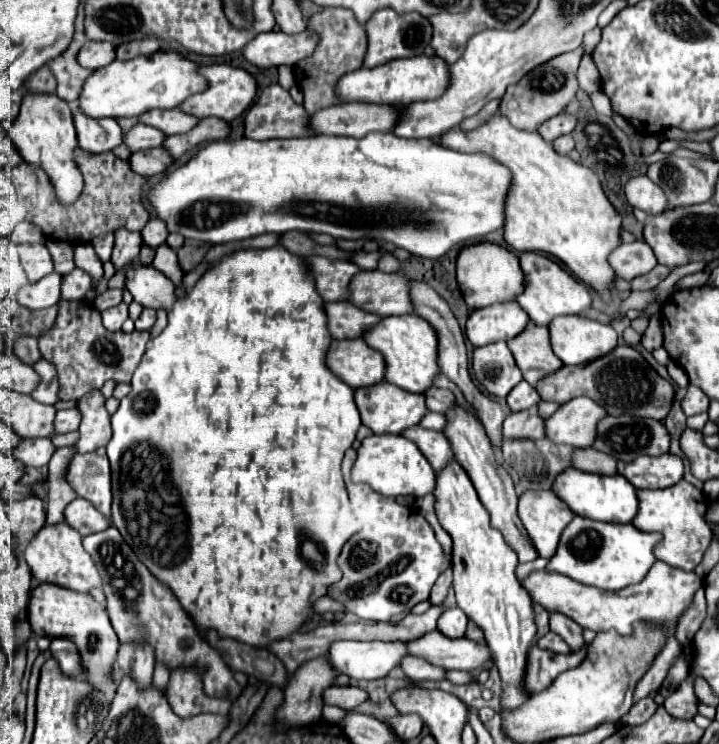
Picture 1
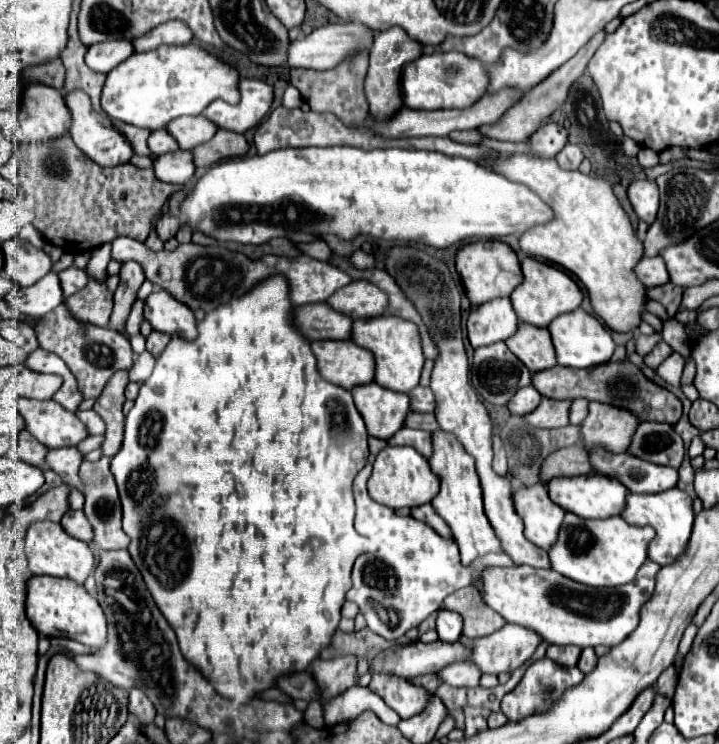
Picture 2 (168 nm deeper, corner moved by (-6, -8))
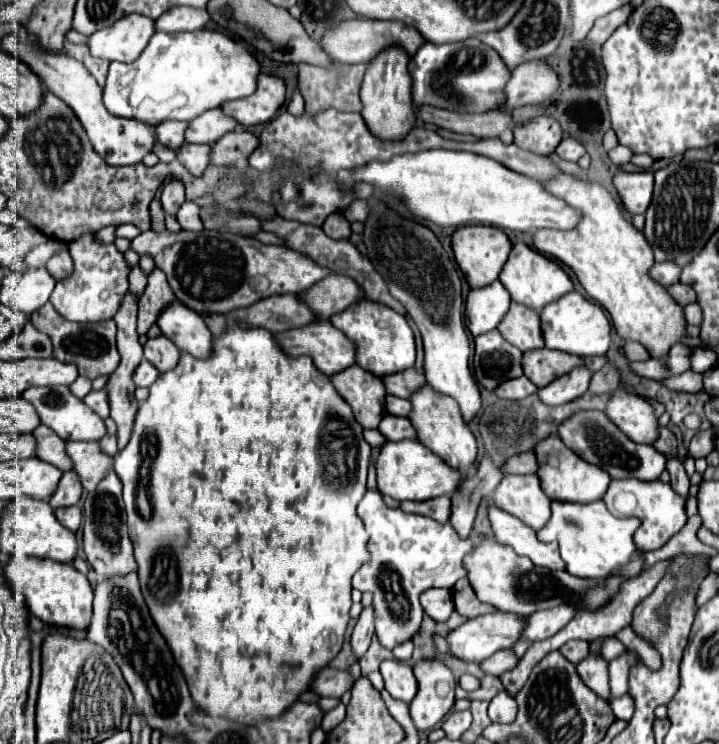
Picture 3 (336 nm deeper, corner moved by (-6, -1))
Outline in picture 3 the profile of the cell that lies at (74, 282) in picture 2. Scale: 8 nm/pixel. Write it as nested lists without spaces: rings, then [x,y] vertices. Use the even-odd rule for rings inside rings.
[[[61,248],[57,254],[53,254],[49,258],[49,262],[45,264],[45,268],[49,270],[49,274],[55,278],[55,280],[63,280],[71,274],[71,268],[73,268],[73,260],[69,256],[69,250],[67,248]]]

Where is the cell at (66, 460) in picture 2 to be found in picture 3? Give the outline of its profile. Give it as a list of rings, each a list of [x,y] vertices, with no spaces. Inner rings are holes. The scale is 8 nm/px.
[[[67,442],[67,454],[75,462],[75,472],[81,476],[85,490],[95,490],[95,486],[113,468],[113,458],[103,454],[97,442]]]

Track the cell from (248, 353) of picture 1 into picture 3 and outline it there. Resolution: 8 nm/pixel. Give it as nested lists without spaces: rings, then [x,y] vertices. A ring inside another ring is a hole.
[[[237,322],[227,324],[227,332],[213,338],[213,354],[209,360],[195,360],[191,354],[181,354],[179,364],[161,374],[149,390],[149,398],[139,404],[129,444],[115,454],[115,474],[123,482],[123,502],[135,560],[139,564],[141,594],[155,626],[159,626],[159,632],[167,638],[167,646],[171,646],[171,654],[175,654],[175,662],[179,662],[187,678],[195,706],[207,716],[259,726],[259,722],[277,718],[287,706],[293,706],[299,696],[311,688],[315,674],[327,668],[341,650],[349,624],[351,578],[361,562],[369,558],[367,532],[357,516],[357,504],[365,494],[371,446],[365,442],[363,428],[353,418],[351,406],[337,394],[329,378],[313,366],[313,360],[309,356],[289,358],[273,340],[273,334],[261,328],[243,330]]]

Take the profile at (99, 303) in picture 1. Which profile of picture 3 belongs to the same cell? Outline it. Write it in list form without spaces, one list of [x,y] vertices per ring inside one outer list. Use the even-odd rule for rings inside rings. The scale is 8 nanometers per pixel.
[[[83,234],[79,240],[69,244],[73,258],[73,272],[65,280],[57,280],[49,302],[55,310],[71,322],[103,322],[111,320],[119,310],[123,294],[129,290],[129,264],[115,244],[101,244],[95,234]]]

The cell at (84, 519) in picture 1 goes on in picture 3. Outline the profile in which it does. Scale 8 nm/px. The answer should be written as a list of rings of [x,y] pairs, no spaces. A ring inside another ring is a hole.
[[[69,506],[69,508],[59,508],[55,510],[57,520],[71,532],[77,532],[81,526],[81,508],[79,506]]]

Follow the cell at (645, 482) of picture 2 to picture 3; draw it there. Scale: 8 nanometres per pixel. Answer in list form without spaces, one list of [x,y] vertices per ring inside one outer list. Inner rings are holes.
[[[577,410],[567,422],[559,424],[559,436],[567,448],[589,464],[599,466],[611,478],[637,478],[637,480],[657,480],[665,470],[665,456],[659,454],[653,446],[631,442],[613,422],[605,416],[603,410]]]

